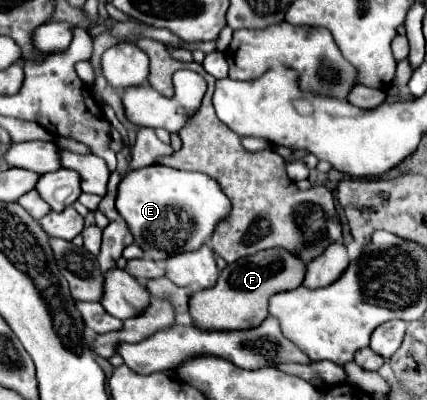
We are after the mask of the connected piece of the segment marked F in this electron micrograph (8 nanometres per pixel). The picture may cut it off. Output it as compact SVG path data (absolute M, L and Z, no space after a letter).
M267 248L265 252L245 256L243 260L229 264L217 278L215 286L199 290L191 296L189 302L191 318L199 328L205 330L255 328L269 316L267 312L269 298L277 292L297 288L305 278L305 268L307 266L303 260L297 260L297 256L281 248Z

